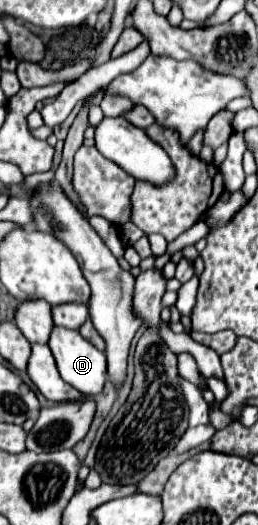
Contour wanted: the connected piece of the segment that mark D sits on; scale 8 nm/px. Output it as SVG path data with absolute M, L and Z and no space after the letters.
M53 328L49 348L55 356L59 374L67 384L71 384L85 396L95 396L97 392L101 392L101 388L105 386L105 376L107 376L107 362L105 362L105 354L101 350L97 350L93 344L89 344L79 332L67 330L67 328Z

